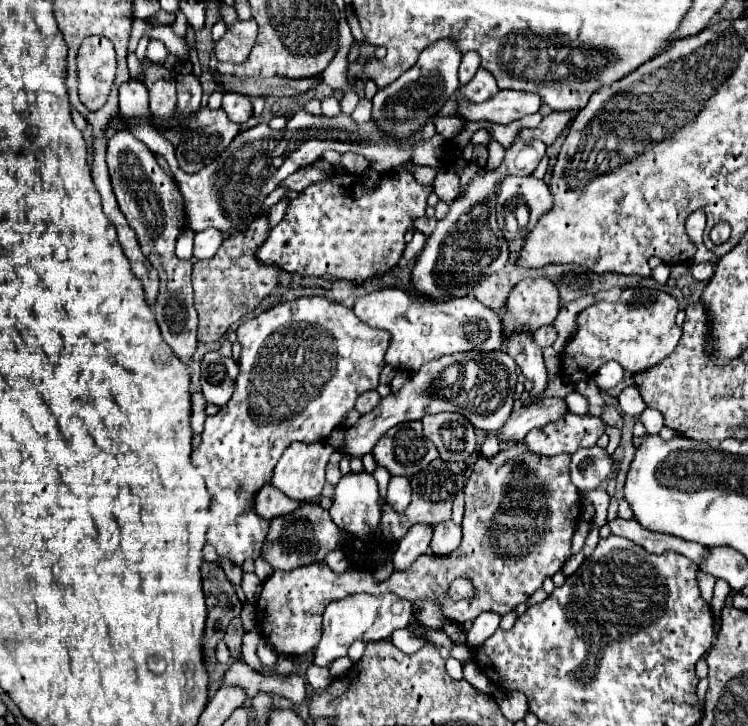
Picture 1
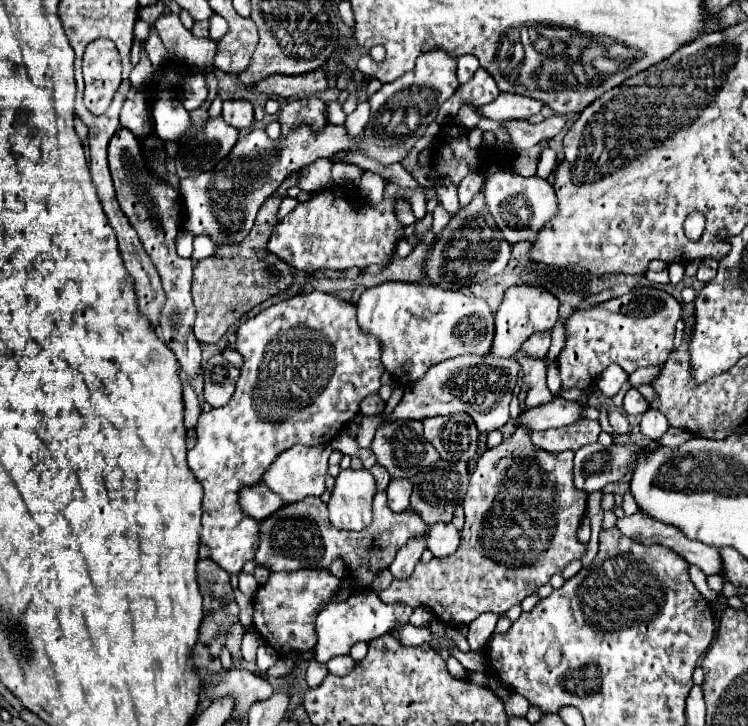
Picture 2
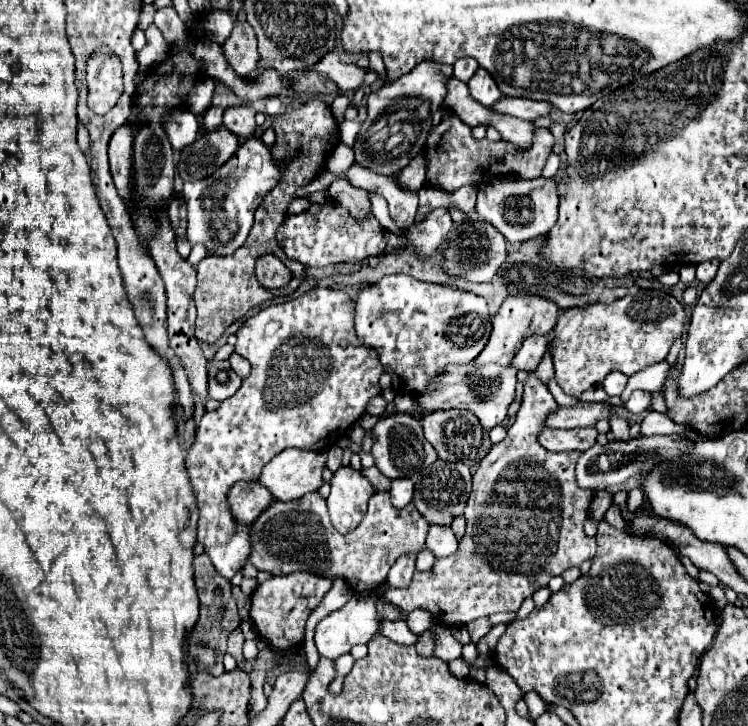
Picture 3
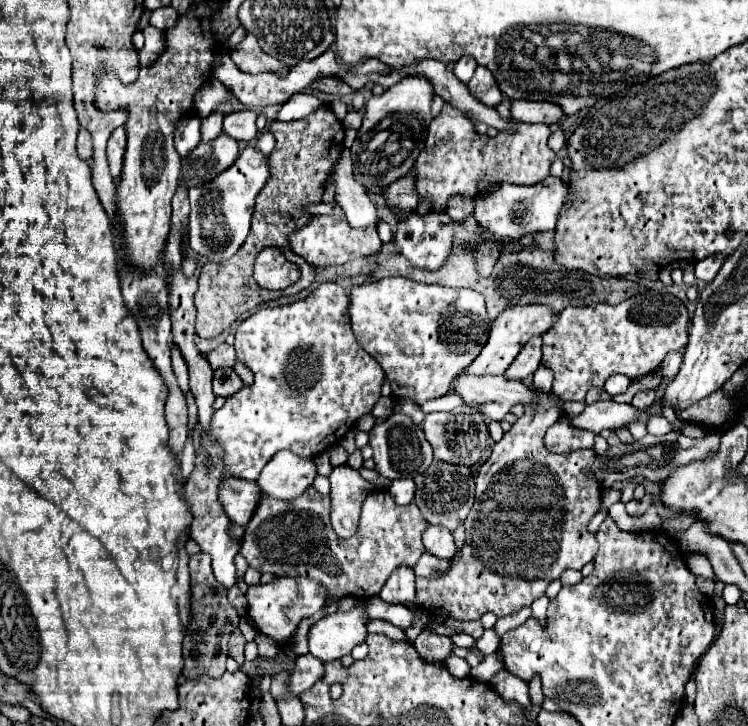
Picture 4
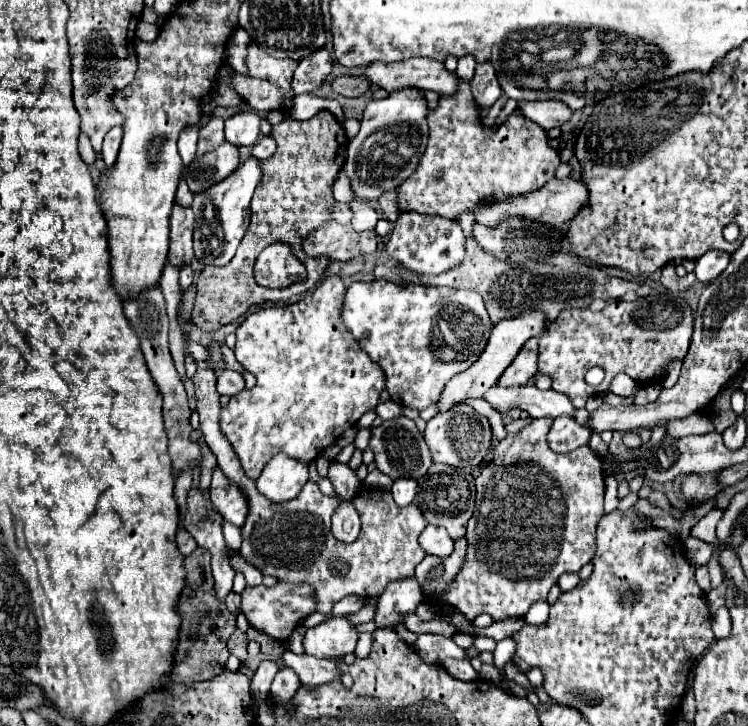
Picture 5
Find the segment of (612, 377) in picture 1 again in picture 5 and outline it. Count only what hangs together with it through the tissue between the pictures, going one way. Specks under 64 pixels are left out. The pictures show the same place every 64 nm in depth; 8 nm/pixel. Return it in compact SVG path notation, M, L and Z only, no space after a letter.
M618 374L610 382L610 392L618 394L618 396L632 396L632 394L636 394L636 382L626 374Z

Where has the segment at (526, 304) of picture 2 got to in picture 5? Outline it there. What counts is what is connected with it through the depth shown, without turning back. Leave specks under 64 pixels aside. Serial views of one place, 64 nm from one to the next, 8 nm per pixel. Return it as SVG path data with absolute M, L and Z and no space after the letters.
M542 310L522 312L522 314L514 316L514 318L500 320L500 322L492 328L490 340L488 340L482 356L480 356L466 372L460 372L458 376L454 376L454 378L446 384L446 388L444 388L444 392L442 392L440 400L438 400L438 406L440 406L438 412L448 412L454 404L458 404L458 402L464 400L464 398L480 398L492 384L498 382L498 376L502 376L502 372L508 368L508 364L512 364L514 356L516 356L518 350L524 346L524 342L526 342L528 338L532 338L532 336L538 336L538 334L546 328L546 324L548 324L548 322L546 322L546 314L544 314Z

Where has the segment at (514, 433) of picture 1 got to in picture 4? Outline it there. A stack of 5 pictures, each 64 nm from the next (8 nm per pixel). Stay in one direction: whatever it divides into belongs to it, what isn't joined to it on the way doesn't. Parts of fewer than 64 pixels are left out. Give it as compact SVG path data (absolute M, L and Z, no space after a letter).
M594 402L590 406L586 406L580 414L572 416L562 412L562 416L568 418L570 426L574 428L582 428L582 430L590 430L594 434L598 434L602 428L610 428L616 430L620 426L626 426L634 420L640 418L648 418L652 414L652 410L636 410L630 404L618 404L618 402Z

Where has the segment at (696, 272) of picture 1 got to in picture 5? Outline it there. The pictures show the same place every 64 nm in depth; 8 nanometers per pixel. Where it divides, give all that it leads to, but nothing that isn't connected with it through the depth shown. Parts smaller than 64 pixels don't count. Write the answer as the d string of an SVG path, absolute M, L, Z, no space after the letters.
M710 250L710 252L706 252L706 254L696 262L694 274L696 274L696 278L698 278L700 282L706 282L706 284L708 284L708 282L712 282L712 280L726 268L728 260L730 260L730 254L718 252L718 250Z

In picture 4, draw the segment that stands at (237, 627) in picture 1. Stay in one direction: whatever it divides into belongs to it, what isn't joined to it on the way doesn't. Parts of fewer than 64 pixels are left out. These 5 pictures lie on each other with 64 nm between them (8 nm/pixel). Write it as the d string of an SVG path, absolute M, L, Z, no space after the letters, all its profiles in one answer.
M236 630L236 632L230 636L230 642L228 642L228 654L230 654L238 664L244 662L244 644L246 644L246 640L244 640L242 632Z

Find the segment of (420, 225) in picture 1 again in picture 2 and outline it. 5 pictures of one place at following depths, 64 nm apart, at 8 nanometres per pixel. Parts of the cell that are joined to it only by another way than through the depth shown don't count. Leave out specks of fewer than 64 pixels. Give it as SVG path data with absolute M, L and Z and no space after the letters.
M398 200L398 202L396 202L396 217L404 226L413 225L417 221L417 218L412 212L410 203L405 200Z

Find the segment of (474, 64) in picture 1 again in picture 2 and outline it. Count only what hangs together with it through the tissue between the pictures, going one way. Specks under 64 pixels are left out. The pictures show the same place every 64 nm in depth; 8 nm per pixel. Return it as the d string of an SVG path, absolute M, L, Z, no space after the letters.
M466 54L466 56L460 56L458 58L458 80L460 80L460 84L466 84L472 76L474 76L474 72L478 70L478 58L476 56L470 56L470 54Z

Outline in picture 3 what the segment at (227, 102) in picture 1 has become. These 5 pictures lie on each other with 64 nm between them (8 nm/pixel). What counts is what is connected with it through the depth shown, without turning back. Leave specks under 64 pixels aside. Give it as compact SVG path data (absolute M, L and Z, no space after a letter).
M251 104L224 108L224 126L240 138L250 138L256 128L256 110Z

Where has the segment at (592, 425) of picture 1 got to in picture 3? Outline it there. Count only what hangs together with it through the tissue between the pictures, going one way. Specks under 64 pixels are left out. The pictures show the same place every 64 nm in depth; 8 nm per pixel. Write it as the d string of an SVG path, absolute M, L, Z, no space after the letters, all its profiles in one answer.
M544 428L538 434L538 442L550 452L586 450L592 444L596 444L596 436L598 436L596 428L572 428L572 430Z

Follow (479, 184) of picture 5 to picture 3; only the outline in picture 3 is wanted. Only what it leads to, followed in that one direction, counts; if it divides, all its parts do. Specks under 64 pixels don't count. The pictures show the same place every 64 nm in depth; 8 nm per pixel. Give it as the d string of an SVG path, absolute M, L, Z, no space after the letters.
M446 114L442 122L432 130L426 142L426 184L440 188L444 192L454 192L464 184L482 184L496 176L518 176L518 178L538 178L542 166L552 152L554 136L546 128L538 128L534 134L534 144L526 150L510 144L510 142L488 142L474 140L472 128L460 122L456 114Z

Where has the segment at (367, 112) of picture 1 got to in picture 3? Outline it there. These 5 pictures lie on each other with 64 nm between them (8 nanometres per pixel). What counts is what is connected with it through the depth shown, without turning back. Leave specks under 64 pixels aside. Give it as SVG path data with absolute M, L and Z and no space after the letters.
M360 106L356 120L344 120L344 122L340 124L340 136L342 136L342 142L344 142L346 146L352 146L352 144L354 144L358 132L360 132L360 124L362 124L364 120L366 120L366 108Z

